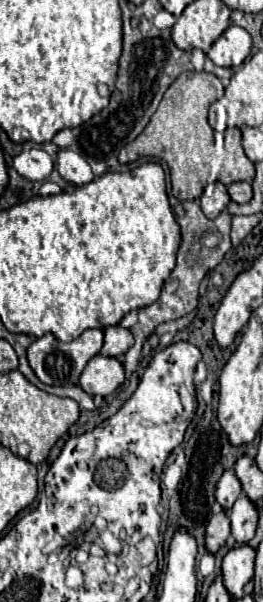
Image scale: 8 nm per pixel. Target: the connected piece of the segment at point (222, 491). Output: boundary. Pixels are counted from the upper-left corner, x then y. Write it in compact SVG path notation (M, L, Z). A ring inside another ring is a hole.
M224 471L224 475L220 477L218 485L216 485L216 491L214 491L214 497L218 501L218 505L228 513L234 505L234 501L242 495L242 489L240 489L240 481L236 481L236 475L232 471Z

